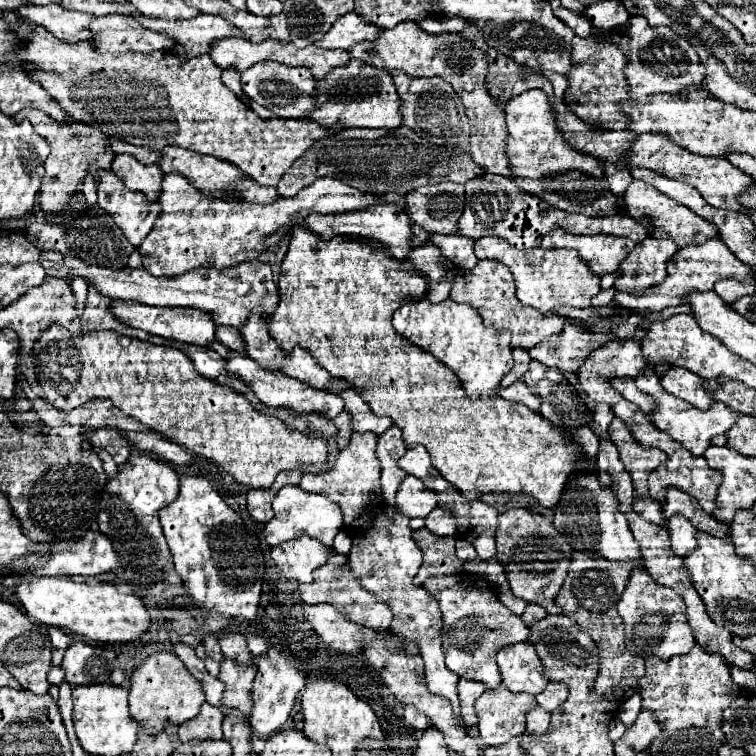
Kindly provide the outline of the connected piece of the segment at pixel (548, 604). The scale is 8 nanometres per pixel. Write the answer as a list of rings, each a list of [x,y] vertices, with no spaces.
[[[509,562],[505,566],[505,574],[511,586],[511,592],[528,603],[543,606],[548,614],[562,614],[562,608],[555,604],[561,586],[567,576],[569,566],[559,566],[555,572],[547,574],[528,573],[517,566],[517,562]]]

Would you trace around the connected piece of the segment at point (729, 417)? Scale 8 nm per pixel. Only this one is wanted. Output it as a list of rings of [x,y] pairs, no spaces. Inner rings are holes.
[[[653,368],[641,370],[641,374],[637,374],[635,382],[637,382],[637,388],[641,392],[645,392],[645,394],[649,394],[649,396],[653,396],[657,400],[657,408],[647,414],[647,418],[653,422],[653,426],[657,426],[659,430],[667,432],[673,440],[677,440],[693,456],[701,456],[709,448],[711,438],[717,436],[717,434],[725,434],[729,430],[729,426],[733,426],[735,420],[737,420],[737,416],[739,416],[739,412],[733,412],[723,402],[713,402],[713,406],[709,410],[697,410],[695,406],[689,406],[689,402],[683,402],[683,400],[667,394],[661,388],[659,376],[655,374]]]

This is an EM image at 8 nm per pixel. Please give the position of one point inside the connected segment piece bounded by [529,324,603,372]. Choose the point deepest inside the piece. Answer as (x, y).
(567, 350)

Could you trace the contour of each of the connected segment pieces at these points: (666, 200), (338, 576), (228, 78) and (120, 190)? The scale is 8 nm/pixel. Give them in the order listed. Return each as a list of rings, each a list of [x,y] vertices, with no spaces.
[[[633,180],[631,182],[631,186],[629,186],[627,194],[625,194],[625,206],[627,206],[627,212],[631,214],[631,218],[641,222],[649,230],[651,236],[671,238],[679,248],[681,246],[691,246],[691,244],[701,244],[701,242],[709,240],[709,238],[719,236],[717,228],[711,222],[707,222],[705,218],[697,216],[687,206],[673,202],[673,198],[661,194],[659,190],[647,186],[641,180]]]
[[[335,550],[331,552],[331,558],[327,560],[327,564],[317,570],[311,584],[299,584],[299,596],[305,604],[331,604],[339,610],[339,614],[345,614],[345,618],[349,618],[361,626],[373,628],[373,630],[387,630],[391,624],[391,618],[393,618],[389,606],[383,604],[381,600],[377,600],[377,596],[373,596],[365,588],[361,588],[361,584],[351,576],[347,556],[343,556]]]
[[[225,70],[225,72],[223,72],[223,82],[225,82],[225,86],[229,86],[229,90],[233,90],[239,98],[243,96],[241,82],[239,82],[239,72],[237,72],[237,70]]]
[[[101,170],[97,194],[99,208],[113,216],[115,224],[137,248],[145,240],[145,234],[149,234],[149,230],[153,228],[155,218],[159,216],[159,202],[147,202],[143,194],[129,192],[111,170]]]

